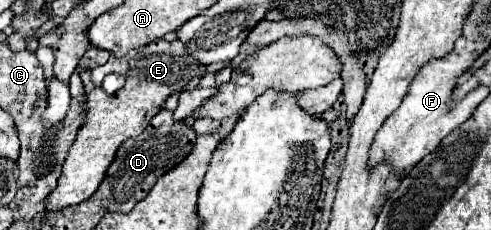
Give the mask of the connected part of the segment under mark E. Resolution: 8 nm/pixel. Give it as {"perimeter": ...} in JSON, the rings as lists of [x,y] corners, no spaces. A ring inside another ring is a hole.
{"perimeter":[[[156,40],[136,50],[132,66],[126,74],[126,84],[114,96],[108,96],[102,88],[94,88],[96,94],[88,94],[86,102],[86,122],[80,126],[74,144],[68,148],[68,158],[62,164],[62,174],[56,188],[46,198],[48,210],[58,212],[66,206],[74,206],[90,198],[104,180],[118,146],[126,138],[138,136],[148,126],[150,118],[158,114],[164,100],[170,94],[180,92],[182,86],[190,78],[200,76],[202,70],[204,66],[190,58],[186,46],[180,40]]]}

